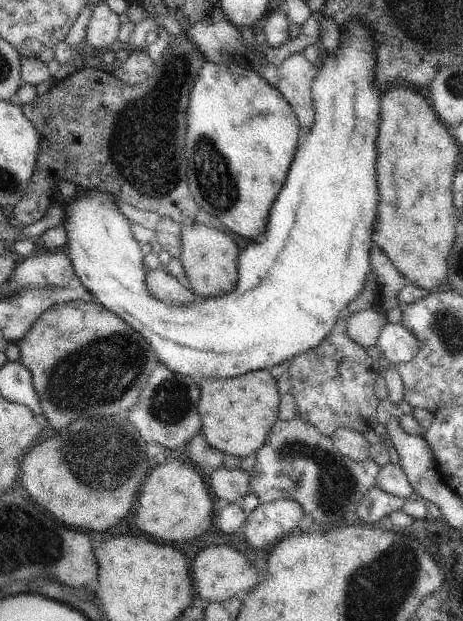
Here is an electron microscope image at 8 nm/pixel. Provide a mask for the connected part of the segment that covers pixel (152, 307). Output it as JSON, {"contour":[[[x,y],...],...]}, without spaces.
{"contour":[[[360,19],[348,23],[348,27],[344,25],[340,31],[340,47],[338,51],[328,54],[323,59],[324,64],[320,67],[314,83],[312,83],[312,99],[314,99],[314,125],[312,129],[302,136],[302,143],[296,149],[296,157],[290,165],[286,183],[274,203],[274,207],[270,209],[268,215],[268,223],[264,229],[264,239],[262,241],[254,240],[248,243],[242,251],[239,251],[238,257],[238,287],[221,297],[199,299],[192,303],[182,306],[170,306],[165,302],[159,301],[152,291],[146,285],[147,269],[143,265],[144,253],[146,248],[136,242],[134,239],[134,231],[132,231],[132,223],[126,218],[126,215],[120,211],[116,197],[112,193],[100,191],[100,189],[88,189],[82,187],[76,197],[72,199],[72,203],[68,203],[66,207],[66,217],[64,217],[64,229],[66,229],[66,241],[63,250],[65,255],[70,259],[76,276],[77,283],[84,285],[88,291],[92,291],[92,295],[96,300],[109,311],[116,313],[125,323],[128,323],[133,329],[136,329],[156,351],[159,364],[163,364],[167,369],[179,375],[187,377],[203,377],[215,379],[232,379],[245,375],[248,371],[272,370],[272,367],[284,363],[284,361],[294,360],[298,355],[316,349],[326,335],[332,332],[332,328],[343,314],[343,310],[358,298],[366,285],[366,277],[372,272],[372,263],[370,263],[370,251],[372,251],[372,231],[374,231],[374,223],[376,223],[376,211],[378,211],[378,203],[380,203],[380,193],[378,193],[378,183],[376,183],[376,137],[378,137],[378,127],[380,127],[380,93],[378,87],[374,85],[374,77],[376,77],[376,39],[374,39],[374,31],[368,27],[368,23],[362,23]]]}

